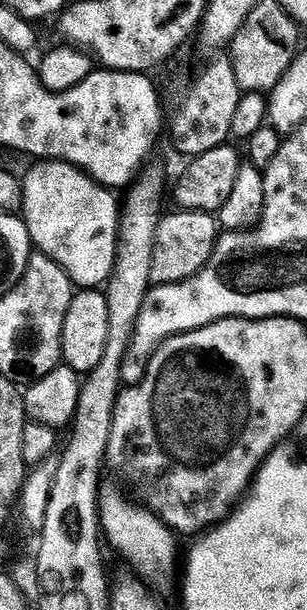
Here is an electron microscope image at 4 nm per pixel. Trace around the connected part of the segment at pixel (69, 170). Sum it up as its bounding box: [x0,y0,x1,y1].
[21,159,121,290]

